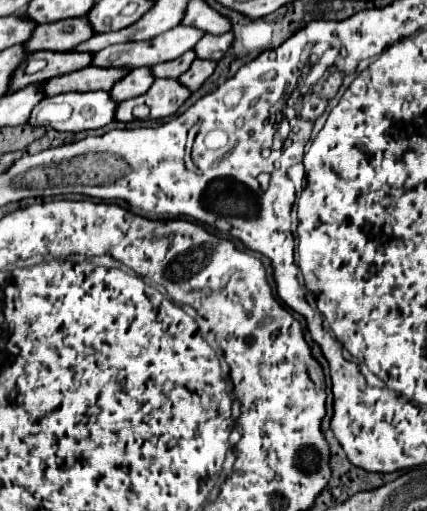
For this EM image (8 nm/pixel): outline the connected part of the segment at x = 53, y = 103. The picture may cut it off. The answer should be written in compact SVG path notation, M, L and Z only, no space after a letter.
M95 90L95 92L69 92L69 94L57 94L45 98L39 106L35 106L29 124L33 126L49 126L55 130L67 130L67 132L81 132L81 130L95 130L101 128L109 122L115 120L115 110L117 110L117 100L105 90Z

